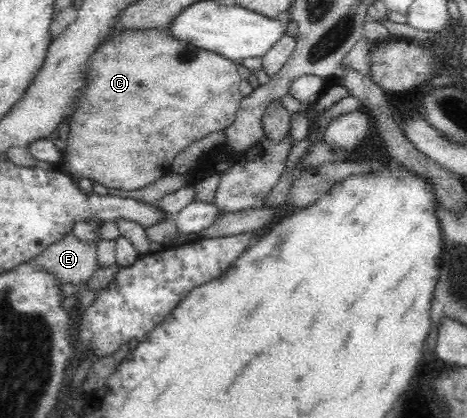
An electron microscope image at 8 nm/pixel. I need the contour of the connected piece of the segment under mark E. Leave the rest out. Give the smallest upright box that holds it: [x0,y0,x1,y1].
[29,233,98,282]

